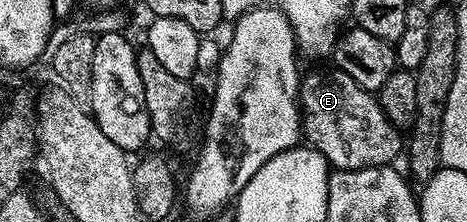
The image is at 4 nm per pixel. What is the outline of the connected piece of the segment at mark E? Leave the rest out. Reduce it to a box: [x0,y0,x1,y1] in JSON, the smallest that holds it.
[296,69,404,171]

